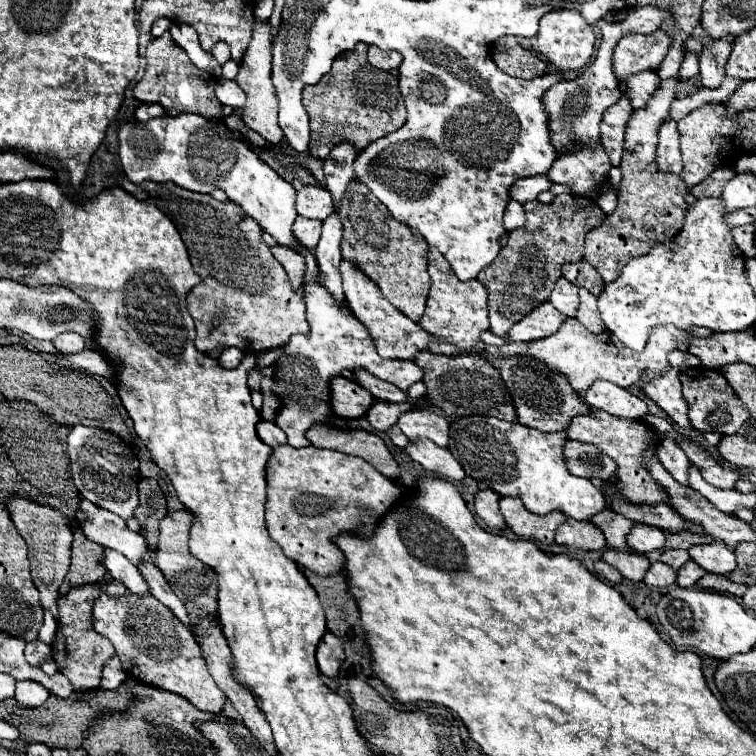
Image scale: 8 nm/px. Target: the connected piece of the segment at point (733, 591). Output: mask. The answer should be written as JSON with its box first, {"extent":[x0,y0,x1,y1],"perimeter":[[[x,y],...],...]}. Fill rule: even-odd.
{"extent":[698,573,746,597],"perimeter":[[[706,573],[700,581],[698,581],[698,587],[700,589],[710,589],[710,591],[718,591],[718,593],[726,593],[726,595],[732,595],[732,597],[744,597],[746,593],[746,587],[740,585],[740,583],[734,583],[730,581],[728,577],[724,575],[714,575],[714,573]]]}

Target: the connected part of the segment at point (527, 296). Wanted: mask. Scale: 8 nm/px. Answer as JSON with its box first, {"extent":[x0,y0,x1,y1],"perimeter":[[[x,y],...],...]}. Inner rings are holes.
{"extent":[478,193,606,337],"perimeter":[[[572,193],[556,195],[552,203],[544,205],[538,199],[524,203],[526,223],[508,233],[508,243],[498,257],[478,273],[478,281],[488,289],[490,331],[506,337],[506,331],[528,315],[538,303],[550,297],[554,281],[562,275],[560,267],[566,261],[580,261],[584,255],[584,235],[590,227],[598,227],[606,213],[594,199],[582,199]]]}

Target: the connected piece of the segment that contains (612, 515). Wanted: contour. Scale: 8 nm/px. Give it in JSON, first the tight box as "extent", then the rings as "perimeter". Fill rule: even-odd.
{"extent":[590,509,634,549],"perimeter":[[[604,509],[602,513],[594,515],[590,521],[594,521],[596,527],[600,527],[606,535],[606,541],[610,547],[614,549],[628,549],[626,537],[630,533],[630,529],[634,527],[634,523],[630,519],[626,519],[624,515],[612,511],[612,509]]]}

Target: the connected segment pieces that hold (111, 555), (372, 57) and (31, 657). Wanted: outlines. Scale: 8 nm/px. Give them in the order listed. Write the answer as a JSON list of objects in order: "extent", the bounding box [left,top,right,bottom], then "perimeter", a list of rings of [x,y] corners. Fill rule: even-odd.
[{"extent":[104,549,150,595],"perimeter":[[[106,549],[104,551],[104,565],[106,565],[110,577],[122,581],[132,593],[136,593],[136,595],[150,593],[150,587],[148,587],[146,579],[142,577],[142,573],[138,571],[138,567],[134,567],[122,553]]]},{"extent":[368,45,402,71],"perimeter":[[[370,45],[368,47],[368,61],[378,67],[378,69],[386,69],[386,71],[392,71],[392,69],[398,69],[400,63],[402,63],[402,55],[398,51],[382,51],[380,47],[376,45]]]},{"extent":[24,641,52,667],"perimeter":[[[28,641],[24,655],[30,665],[40,667],[44,661],[52,661],[52,647],[44,645],[42,641]]]}]

